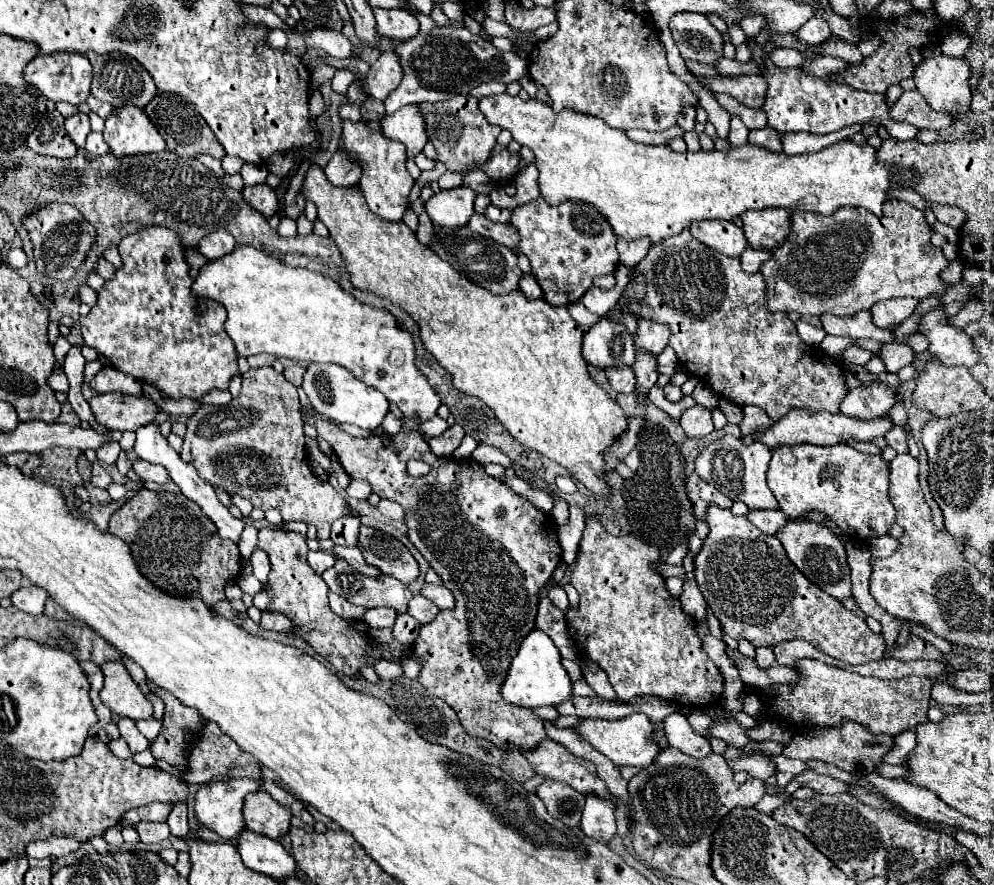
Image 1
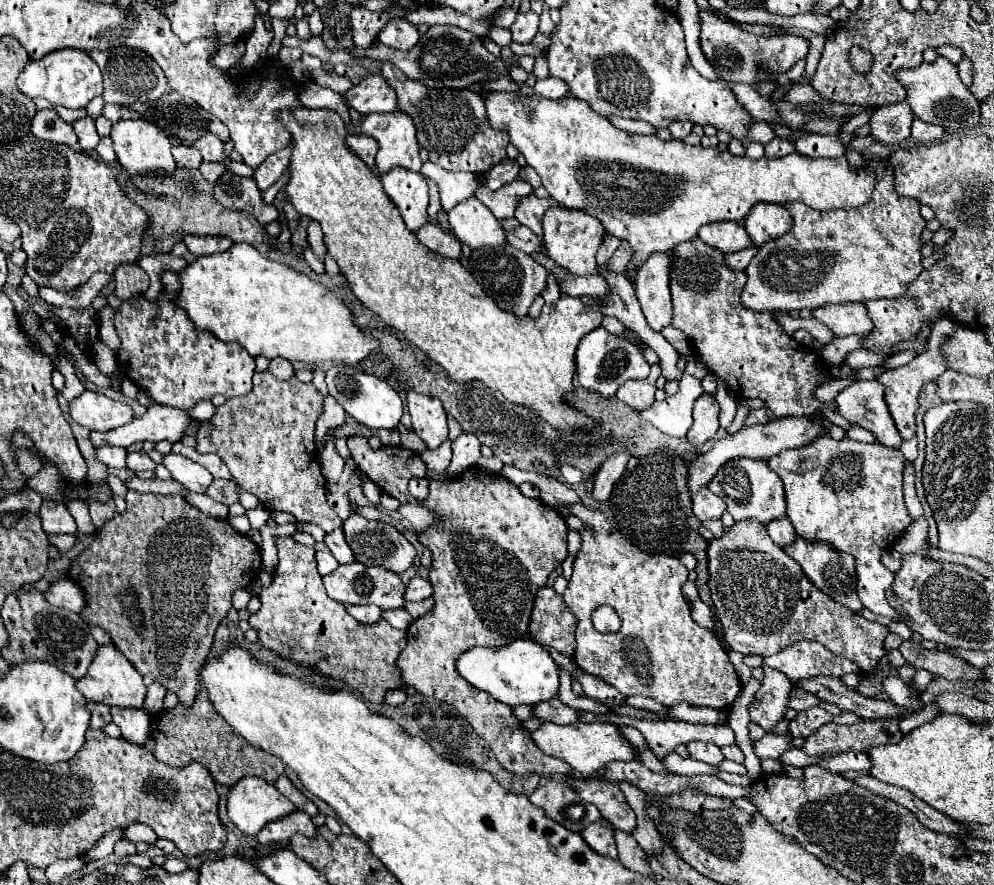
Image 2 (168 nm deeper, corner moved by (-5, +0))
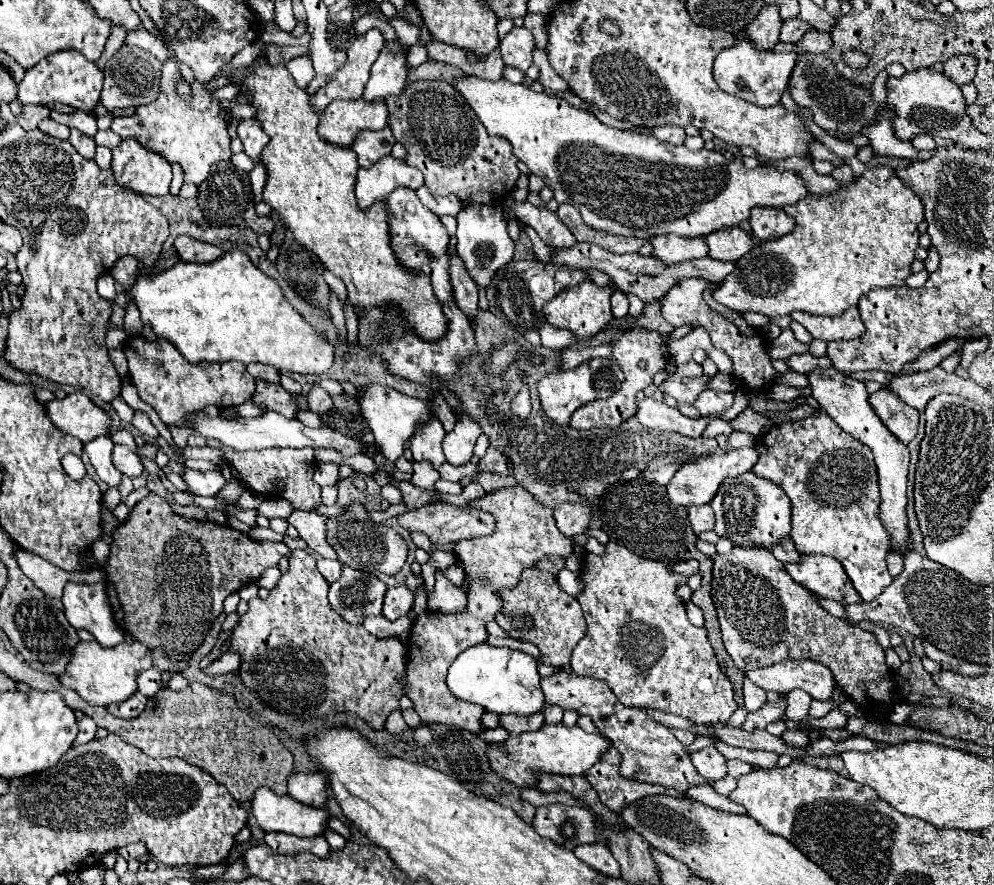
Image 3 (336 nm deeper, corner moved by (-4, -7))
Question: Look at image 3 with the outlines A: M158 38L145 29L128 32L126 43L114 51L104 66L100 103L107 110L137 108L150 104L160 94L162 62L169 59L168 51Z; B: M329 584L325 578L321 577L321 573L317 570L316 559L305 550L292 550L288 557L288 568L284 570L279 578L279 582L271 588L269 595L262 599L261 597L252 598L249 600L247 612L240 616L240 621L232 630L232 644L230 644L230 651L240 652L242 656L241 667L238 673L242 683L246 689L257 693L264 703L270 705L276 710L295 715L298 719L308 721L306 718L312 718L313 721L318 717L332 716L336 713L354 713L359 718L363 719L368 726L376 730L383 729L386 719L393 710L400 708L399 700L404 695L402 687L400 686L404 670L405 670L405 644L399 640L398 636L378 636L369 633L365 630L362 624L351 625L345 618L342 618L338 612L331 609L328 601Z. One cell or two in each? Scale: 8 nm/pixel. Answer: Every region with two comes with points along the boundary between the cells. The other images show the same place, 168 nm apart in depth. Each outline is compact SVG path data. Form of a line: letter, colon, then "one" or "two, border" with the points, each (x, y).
A: two, border (125, 43), (134, 44), (149, 51), (161, 62)
B: one

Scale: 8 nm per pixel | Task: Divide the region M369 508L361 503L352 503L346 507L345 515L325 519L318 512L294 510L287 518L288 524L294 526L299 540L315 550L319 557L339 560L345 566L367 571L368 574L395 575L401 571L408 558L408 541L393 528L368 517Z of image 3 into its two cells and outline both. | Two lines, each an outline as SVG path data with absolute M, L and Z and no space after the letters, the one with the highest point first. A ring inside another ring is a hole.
M361 503L346 507L345 515L326 519L327 543L338 554L339 562L368 574L395 575L401 571L408 558L408 541L393 528L368 517L369 508Z
M294 510L286 520L299 532L299 540L306 542L307 547L315 550L319 557L329 560L338 559L338 554L327 543L326 519L324 516L314 511Z

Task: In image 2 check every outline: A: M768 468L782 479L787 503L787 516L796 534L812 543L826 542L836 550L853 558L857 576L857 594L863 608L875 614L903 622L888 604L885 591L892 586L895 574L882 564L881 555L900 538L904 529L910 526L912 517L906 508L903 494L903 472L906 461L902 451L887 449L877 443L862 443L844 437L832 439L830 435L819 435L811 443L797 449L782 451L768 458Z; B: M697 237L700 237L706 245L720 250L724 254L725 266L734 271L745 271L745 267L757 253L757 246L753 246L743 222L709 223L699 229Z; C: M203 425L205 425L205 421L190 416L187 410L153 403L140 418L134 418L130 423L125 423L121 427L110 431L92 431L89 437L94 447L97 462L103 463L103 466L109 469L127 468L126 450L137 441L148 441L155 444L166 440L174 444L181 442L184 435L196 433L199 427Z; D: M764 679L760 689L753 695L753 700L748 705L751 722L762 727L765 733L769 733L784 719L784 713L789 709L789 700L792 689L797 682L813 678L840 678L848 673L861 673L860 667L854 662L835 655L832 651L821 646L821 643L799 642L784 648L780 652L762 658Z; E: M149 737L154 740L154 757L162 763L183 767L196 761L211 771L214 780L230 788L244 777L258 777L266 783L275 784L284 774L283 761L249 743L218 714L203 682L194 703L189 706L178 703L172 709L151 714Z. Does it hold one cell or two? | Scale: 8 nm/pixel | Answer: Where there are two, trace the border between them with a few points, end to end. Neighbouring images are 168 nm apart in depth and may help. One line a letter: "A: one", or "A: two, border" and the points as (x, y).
A: one
B: two, border (752, 246), (750, 245), (742, 250), (735, 250), (724, 254)
C: two, border (94, 448), (96, 446), (114, 445), (122, 446), (126, 449)
D: two, border (763, 666), (779, 670), (795, 685)
E: one

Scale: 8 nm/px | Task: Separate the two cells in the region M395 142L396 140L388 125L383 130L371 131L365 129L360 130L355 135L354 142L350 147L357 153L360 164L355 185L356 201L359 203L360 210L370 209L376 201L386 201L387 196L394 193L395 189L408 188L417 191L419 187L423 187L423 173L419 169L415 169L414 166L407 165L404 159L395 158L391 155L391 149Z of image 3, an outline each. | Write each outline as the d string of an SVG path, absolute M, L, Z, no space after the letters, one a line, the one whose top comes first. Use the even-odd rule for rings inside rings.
M387 125L386 128L379 131L360 130L355 135L354 142L352 142L350 147L351 150L357 153L360 168L368 169L381 158L391 154L391 149L395 142L391 128Z
M391 154L381 158L368 169L357 171L355 195L360 210L370 209L376 201L386 201L395 189L418 190L424 185L424 176L419 169L407 165L404 159Z

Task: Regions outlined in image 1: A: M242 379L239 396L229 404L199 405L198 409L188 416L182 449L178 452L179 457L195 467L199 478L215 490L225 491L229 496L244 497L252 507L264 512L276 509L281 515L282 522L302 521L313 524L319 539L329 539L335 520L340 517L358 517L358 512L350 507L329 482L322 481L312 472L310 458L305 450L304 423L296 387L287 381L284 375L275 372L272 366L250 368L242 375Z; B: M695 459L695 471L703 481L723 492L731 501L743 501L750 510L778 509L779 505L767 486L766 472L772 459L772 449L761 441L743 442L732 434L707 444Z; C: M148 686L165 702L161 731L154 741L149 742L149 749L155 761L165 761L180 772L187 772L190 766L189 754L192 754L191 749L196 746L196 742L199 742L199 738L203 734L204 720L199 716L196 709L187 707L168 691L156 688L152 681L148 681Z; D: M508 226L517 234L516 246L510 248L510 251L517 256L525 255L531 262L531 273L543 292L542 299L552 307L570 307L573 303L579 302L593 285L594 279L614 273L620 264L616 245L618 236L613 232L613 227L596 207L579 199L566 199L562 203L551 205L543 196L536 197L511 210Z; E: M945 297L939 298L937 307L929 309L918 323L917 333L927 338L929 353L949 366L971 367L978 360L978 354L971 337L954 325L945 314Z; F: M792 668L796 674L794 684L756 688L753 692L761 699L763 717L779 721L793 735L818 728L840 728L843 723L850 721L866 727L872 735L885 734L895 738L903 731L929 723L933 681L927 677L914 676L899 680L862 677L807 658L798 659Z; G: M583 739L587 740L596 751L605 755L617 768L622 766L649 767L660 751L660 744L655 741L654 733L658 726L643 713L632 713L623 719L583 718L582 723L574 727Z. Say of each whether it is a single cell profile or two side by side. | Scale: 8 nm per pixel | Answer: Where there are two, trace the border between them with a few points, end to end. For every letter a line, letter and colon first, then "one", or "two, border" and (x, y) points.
A: one
B: one
C: one
D: one
E: one
F: one
G: one

